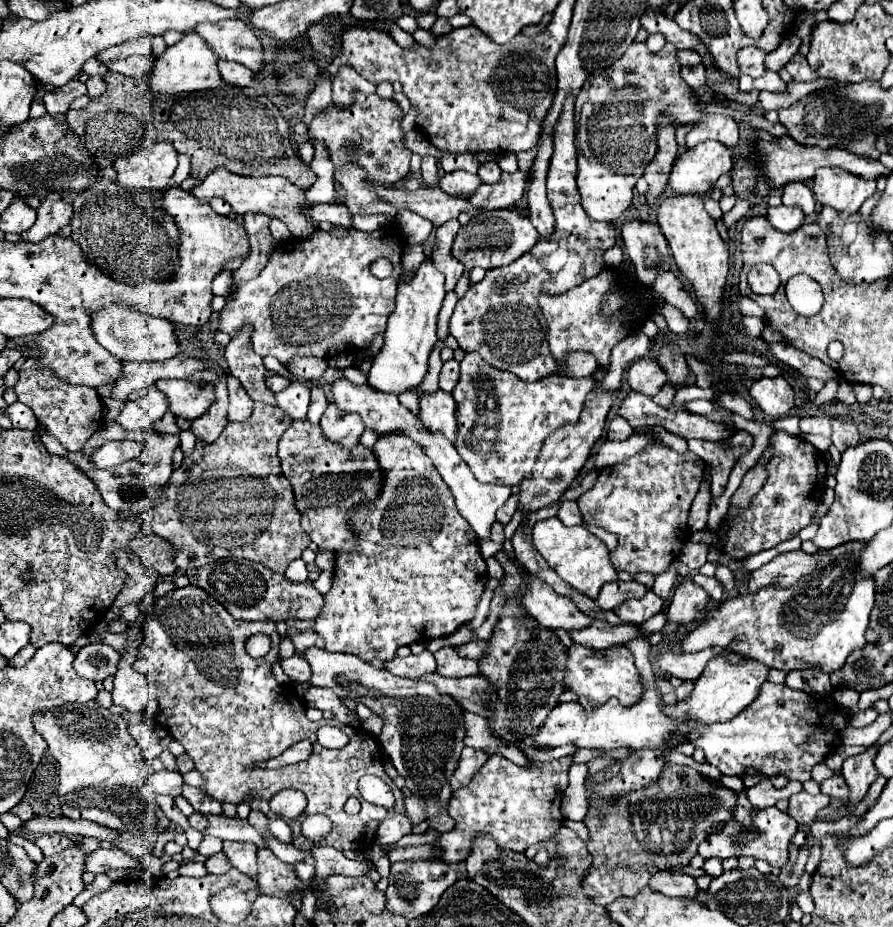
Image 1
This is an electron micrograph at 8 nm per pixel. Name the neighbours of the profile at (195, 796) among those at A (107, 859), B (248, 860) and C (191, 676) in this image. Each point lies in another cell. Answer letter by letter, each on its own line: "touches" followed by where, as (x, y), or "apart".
A: apart
B: apart
C: touches (210, 796)

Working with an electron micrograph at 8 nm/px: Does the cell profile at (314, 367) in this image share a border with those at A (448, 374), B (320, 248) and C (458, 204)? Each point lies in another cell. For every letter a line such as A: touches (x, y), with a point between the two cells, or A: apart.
A: apart
B: touches (306, 356)
C: apart

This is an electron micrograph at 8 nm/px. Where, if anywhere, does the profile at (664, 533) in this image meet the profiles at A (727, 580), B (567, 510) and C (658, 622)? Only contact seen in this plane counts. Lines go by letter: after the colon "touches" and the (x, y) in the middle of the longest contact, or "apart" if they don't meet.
A: apart
B: touches (580, 511)
C: apart

